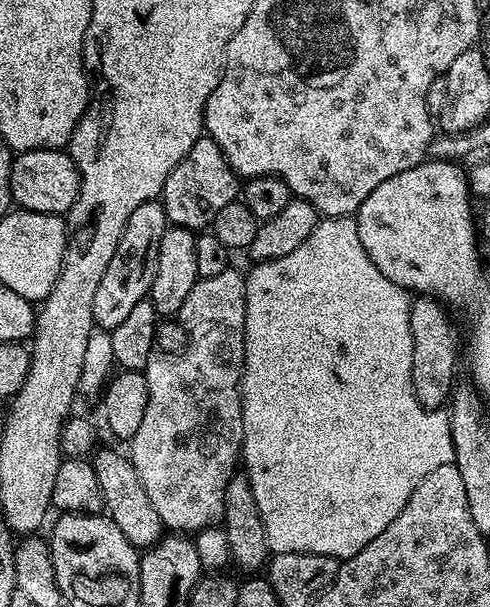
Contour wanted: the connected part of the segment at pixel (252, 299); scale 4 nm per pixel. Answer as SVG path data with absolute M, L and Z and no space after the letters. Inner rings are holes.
M347 215L321 218L314 233L310 233L310 237L306 237L306 241L302 241L302 245L294 249L294 253L257 263L251 269L253 271L247 272L244 281L244 378L240 381L244 422L242 467L250 481L254 501L258 501L262 525L266 525L269 552L278 555L318 553L343 561L366 549L366 545L370 545L370 541L374 541L374 537L378 537L378 533L382 533L382 529L386 529L386 525L390 525L390 521L394 521L394 517L398 517L398 513L406 509L414 489L422 485L422 477L427 477L429 473L434 473L434 469L455 460L452 421L447 410L423 407L414 393L414 341L410 333L412 299L409 292L394 285L394 281L387 279L374 265L374 261L370 261L366 249L362 249L355 218Z

